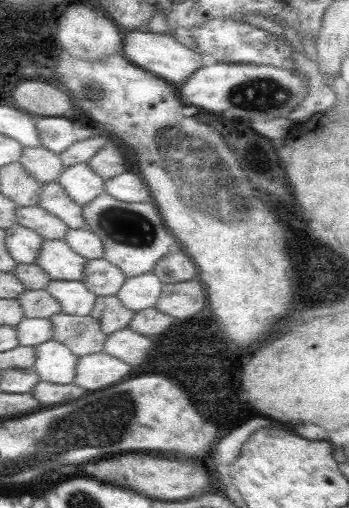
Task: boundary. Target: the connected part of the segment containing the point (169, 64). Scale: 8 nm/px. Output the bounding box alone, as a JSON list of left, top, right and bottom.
[121,30,201,87]

